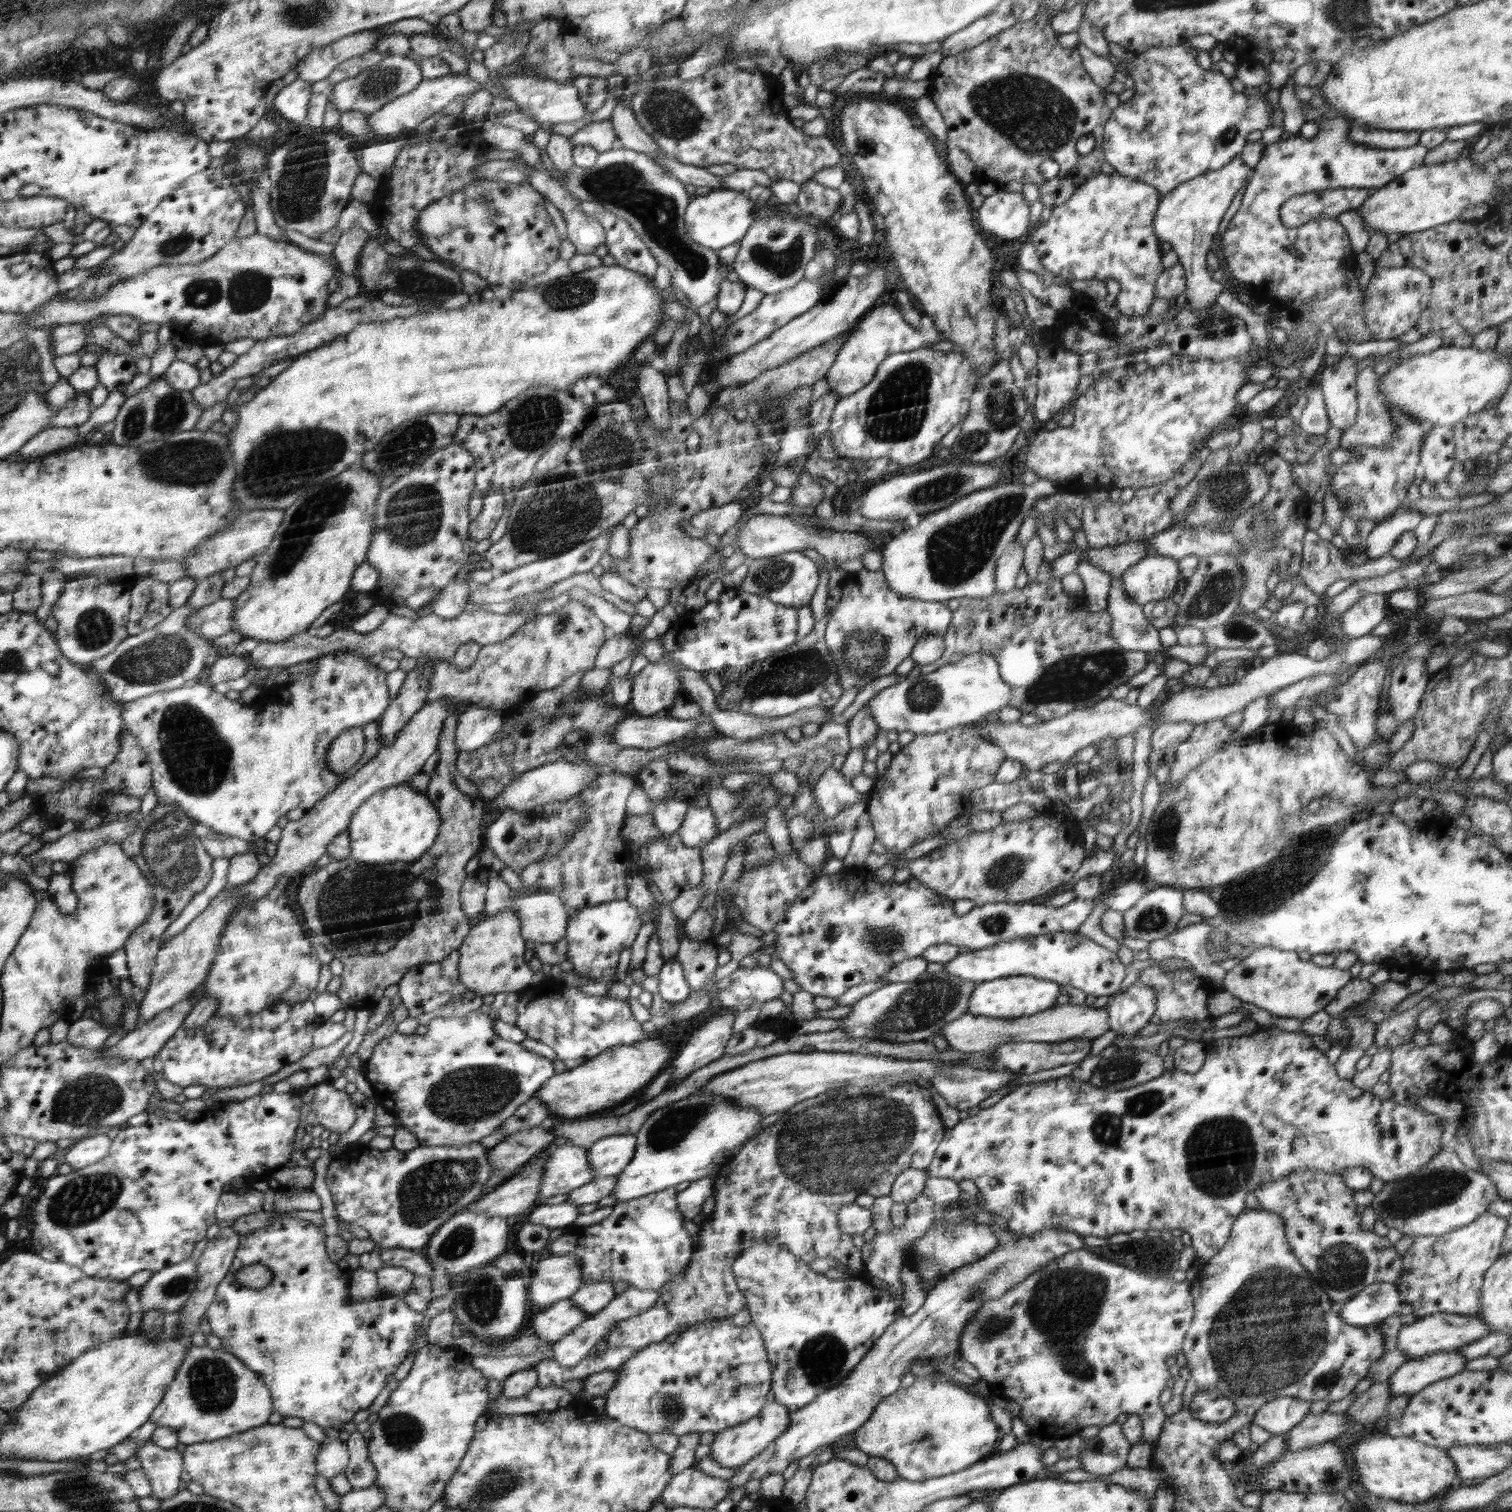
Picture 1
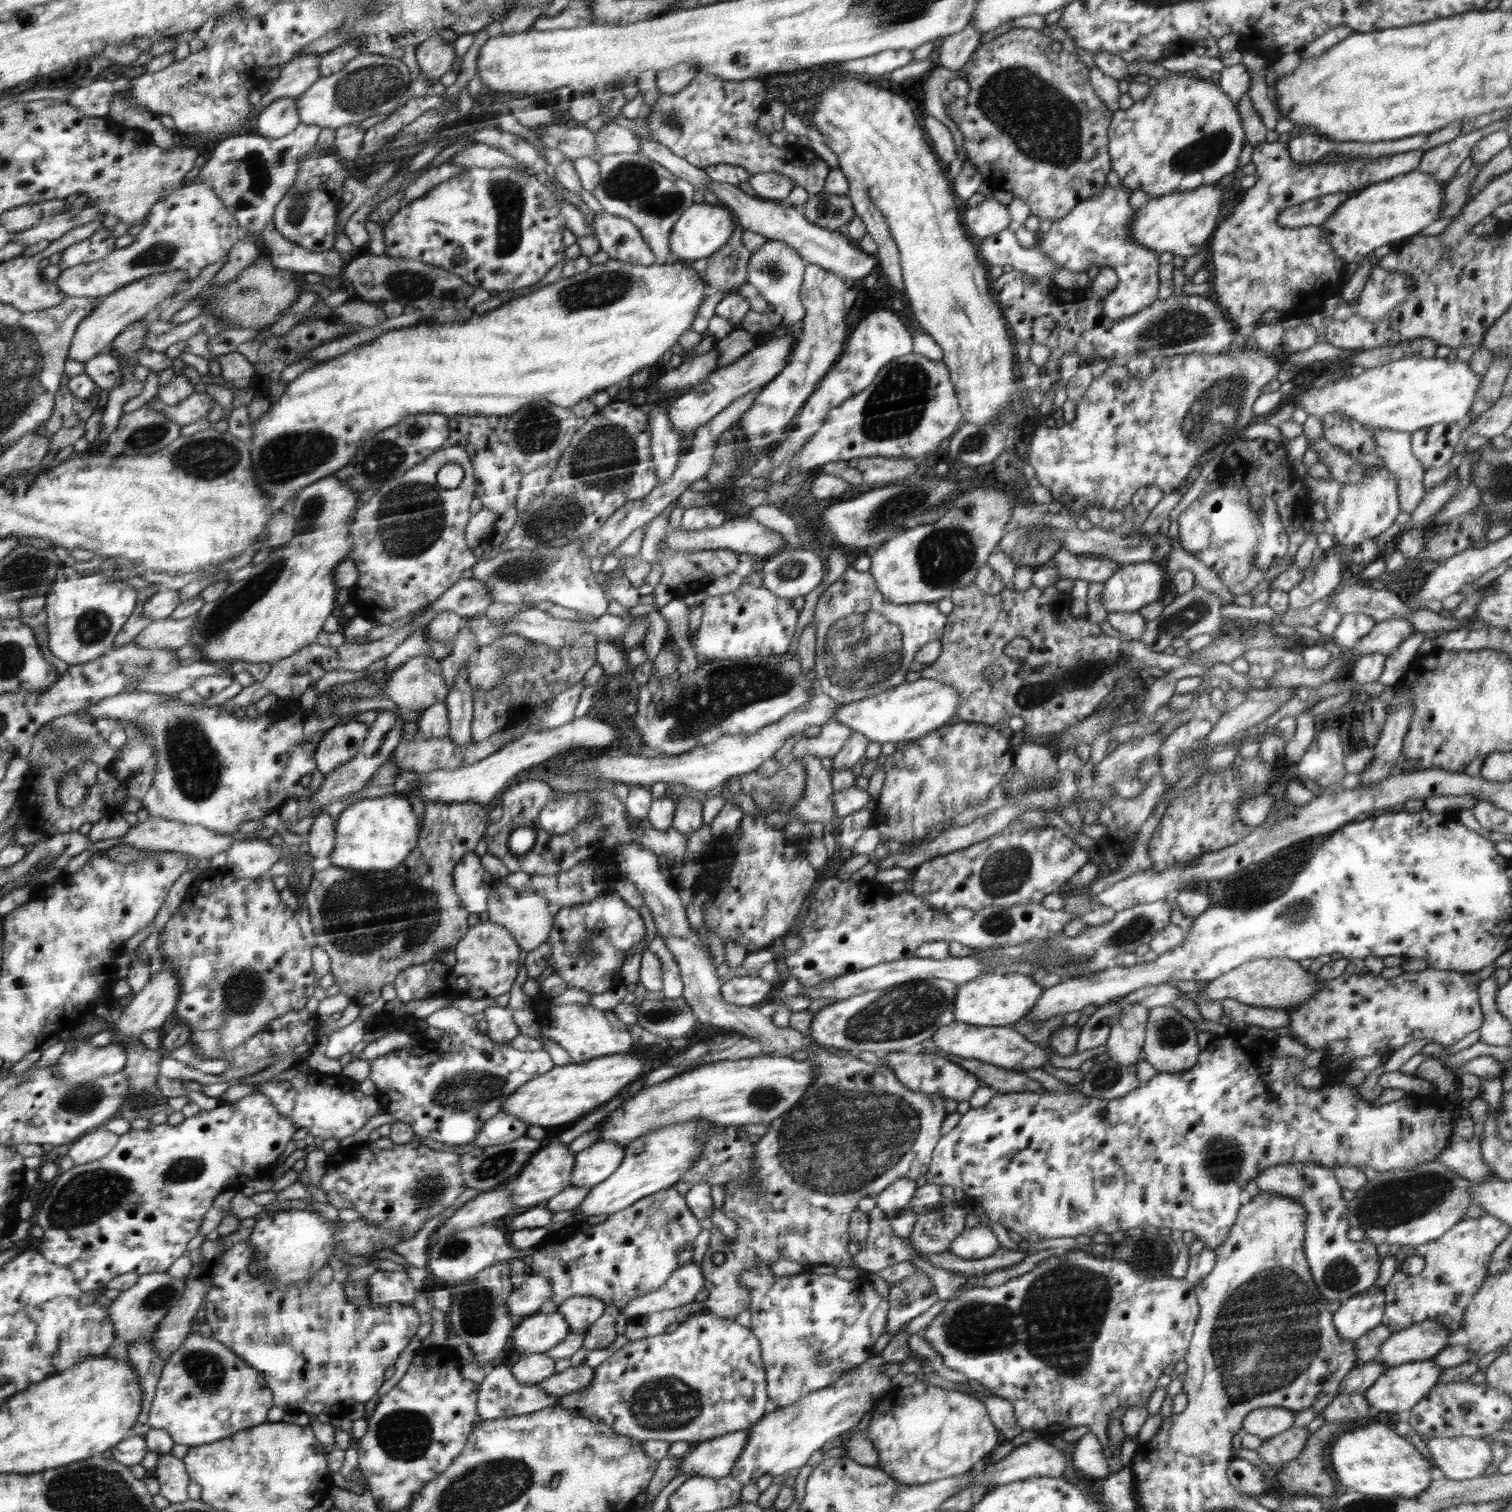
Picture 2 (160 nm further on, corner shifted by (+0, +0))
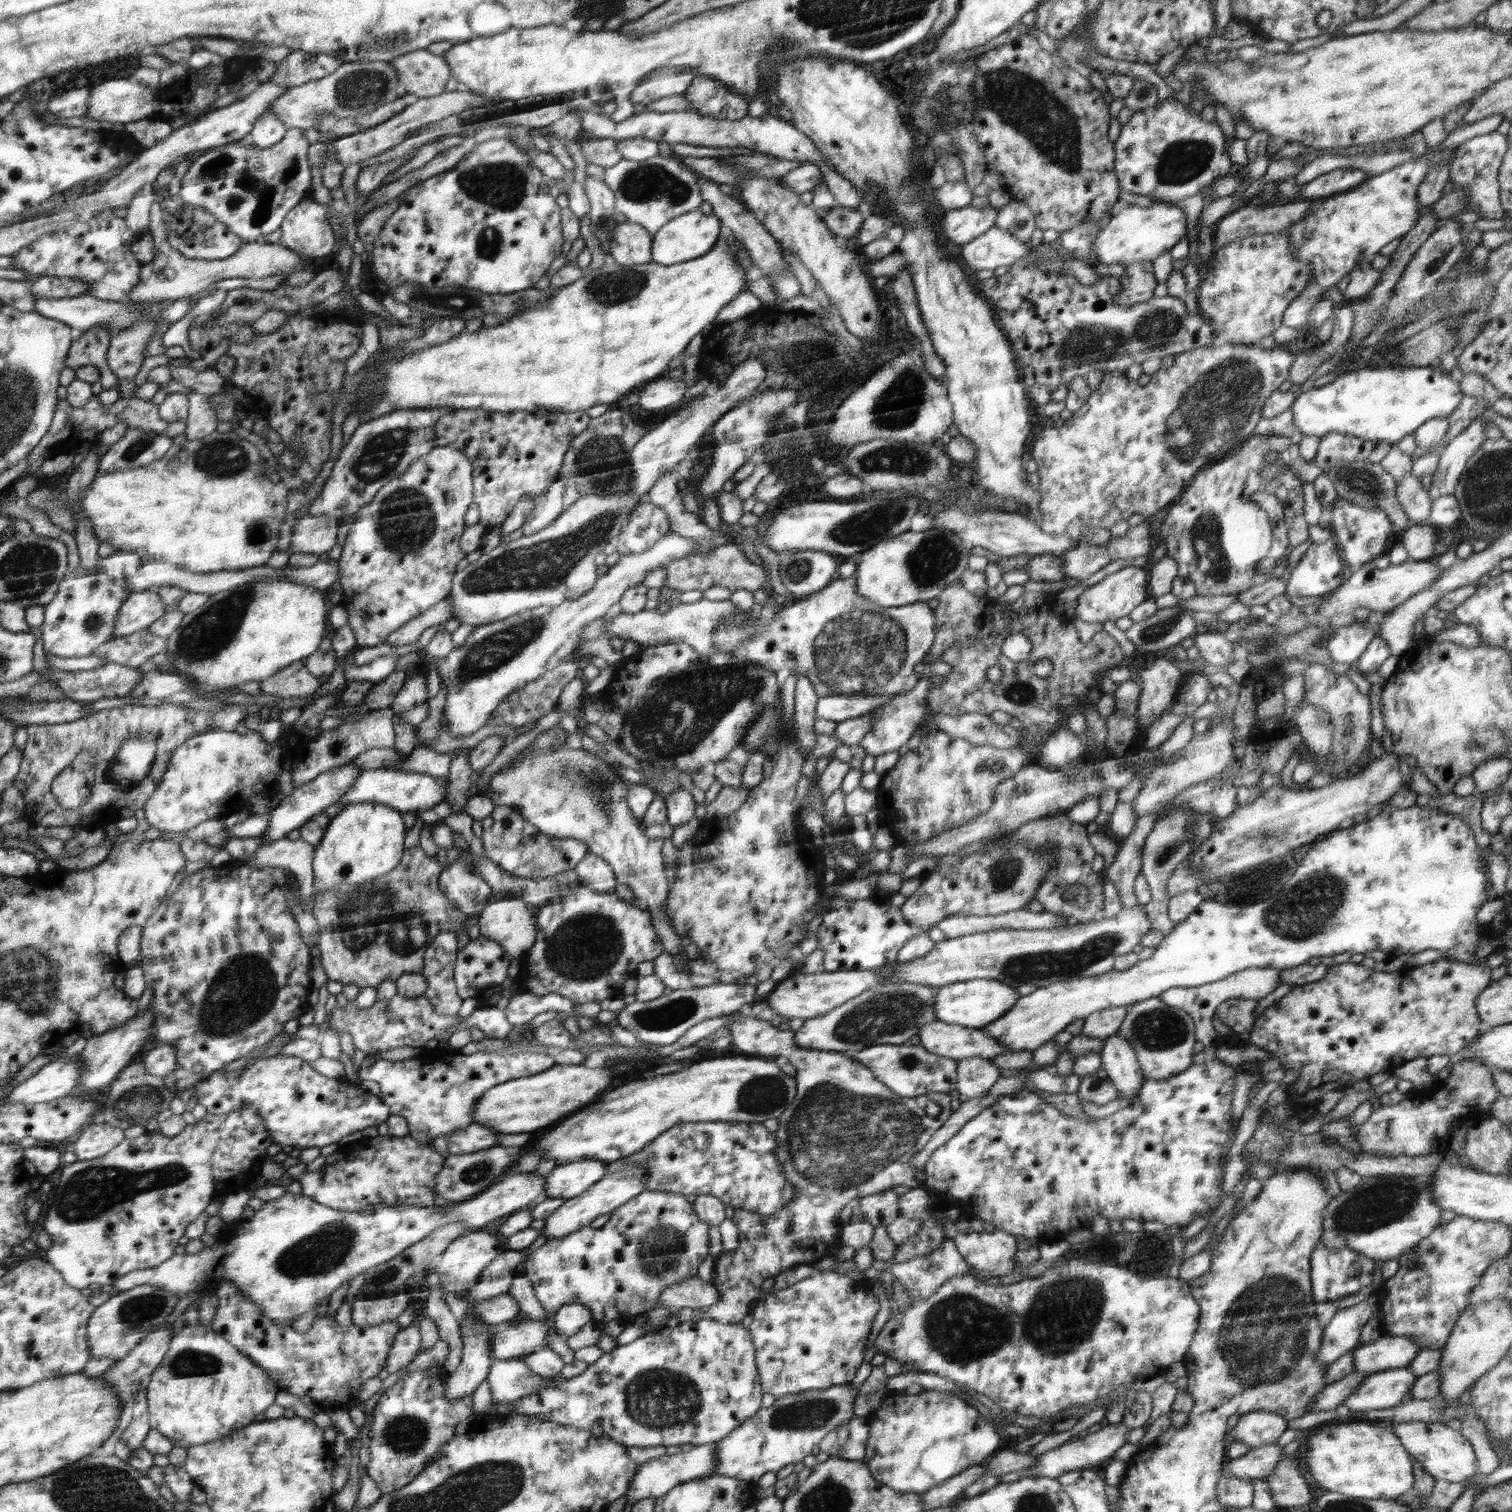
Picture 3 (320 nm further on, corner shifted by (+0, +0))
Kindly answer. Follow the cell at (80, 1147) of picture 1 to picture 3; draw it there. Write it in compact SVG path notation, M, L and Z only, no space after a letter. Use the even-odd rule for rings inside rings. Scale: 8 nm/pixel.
M90 1124L81 1136L72 1143L70 1150L74 1151L78 1161L92 1160L104 1156L124 1139L123 1129L111 1124Z

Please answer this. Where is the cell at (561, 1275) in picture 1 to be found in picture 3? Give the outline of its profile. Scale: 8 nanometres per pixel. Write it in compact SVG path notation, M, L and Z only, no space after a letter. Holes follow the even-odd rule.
M502 1293L489 1300L481 1300L473 1308L473 1314L484 1324L518 1321L521 1316L517 1302L508 1293Z

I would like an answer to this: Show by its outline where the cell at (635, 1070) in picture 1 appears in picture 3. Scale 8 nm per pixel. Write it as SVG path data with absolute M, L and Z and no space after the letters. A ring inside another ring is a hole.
M583 1064L554 1065L548 1071L540 1072L529 1077L507 1080L486 1091L481 1099L473 1106L473 1122L483 1124L488 1128L495 1128L502 1134L530 1133L530 1130L539 1130L564 1118L566 1114L574 1112L590 1104L600 1092L608 1086L614 1078L610 1068L601 1066L586 1067Z

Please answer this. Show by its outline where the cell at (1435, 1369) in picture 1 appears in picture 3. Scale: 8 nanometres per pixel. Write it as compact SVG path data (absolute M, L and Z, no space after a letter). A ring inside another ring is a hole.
M1406 1367L1371 1373L1362 1382L1362 1386L1354 1390L1354 1394L1350 1394L1346 1400L1342 1400L1342 1404L1337 1408L1339 1410L1338 1415L1344 1419L1347 1412L1350 1411L1360 1413L1362 1411L1378 1411L1379 1409L1388 1408L1401 1409L1404 1403L1410 1399L1410 1390L1412 1390L1412 1384L1416 1380L1418 1380L1416 1374Z

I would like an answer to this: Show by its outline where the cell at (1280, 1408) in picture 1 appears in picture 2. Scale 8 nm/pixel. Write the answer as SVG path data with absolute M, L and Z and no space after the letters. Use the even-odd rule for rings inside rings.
M1267 1407L1250 1412L1242 1429L1260 1437L1262 1441L1278 1436L1293 1426L1295 1415L1292 1411L1284 1408Z

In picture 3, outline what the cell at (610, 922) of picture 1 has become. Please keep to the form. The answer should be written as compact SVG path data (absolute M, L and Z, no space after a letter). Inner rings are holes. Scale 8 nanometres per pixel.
M581 885L574 892L566 893L560 900L552 900L536 910L538 922L537 942L523 957L523 973L514 979L518 988L534 996L556 993L573 1003L602 1002L606 998L618 998L622 984L636 972L640 962L658 959L664 953L663 945L656 929L653 916L641 902L620 899L613 891L597 892Z

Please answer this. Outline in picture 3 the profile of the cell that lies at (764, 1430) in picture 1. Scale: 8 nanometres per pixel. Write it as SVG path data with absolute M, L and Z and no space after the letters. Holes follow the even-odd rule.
M716 1444L696 1445L690 1452L679 1454L664 1454L650 1462L640 1465L633 1482L630 1483L628 1494L624 1496L630 1504L636 1503L648 1496L662 1498L671 1488L699 1477L708 1477L713 1474L716 1464Z

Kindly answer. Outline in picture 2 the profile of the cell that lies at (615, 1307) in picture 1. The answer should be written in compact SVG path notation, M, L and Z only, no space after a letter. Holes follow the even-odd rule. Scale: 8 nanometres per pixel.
M687 1264L657 1290L632 1300L625 1308L619 1309L619 1315L640 1317L651 1312L661 1311L678 1306L690 1306L696 1303L698 1292L704 1288L703 1272L698 1265Z

